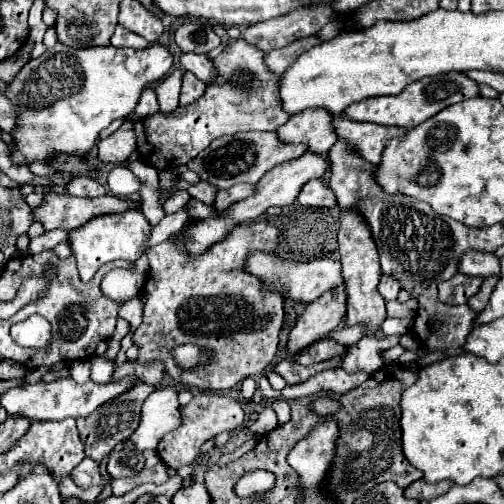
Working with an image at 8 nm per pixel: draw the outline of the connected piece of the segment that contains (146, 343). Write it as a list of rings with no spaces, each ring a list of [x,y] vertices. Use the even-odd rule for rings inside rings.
[[[268,222],[240,224],[232,228],[232,232],[218,244],[210,246],[204,254],[192,256],[182,244],[182,232],[172,234],[158,246],[146,250],[150,260],[150,278],[146,282],[146,304],[144,304],[144,320],[140,328],[134,332],[134,344],[140,346],[140,362],[146,360],[162,360],[166,364],[168,374],[176,382],[184,382],[190,386],[198,386],[204,390],[230,390],[240,380],[248,376],[256,376],[262,372],[278,348],[278,334],[284,324],[284,298],[280,298],[280,290],[264,290],[260,278],[252,278],[244,270],[244,262],[248,254],[254,252],[276,252],[278,250],[280,230]],[[182,344],[194,344],[212,354],[212,362],[200,366],[200,370],[180,370],[176,360],[172,358],[172,350]]]

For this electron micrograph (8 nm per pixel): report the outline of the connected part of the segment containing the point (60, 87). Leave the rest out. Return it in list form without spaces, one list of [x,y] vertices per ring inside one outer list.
[[[56,44],[52,50],[46,50],[40,58],[28,62],[4,92],[18,112],[16,130],[12,134],[16,140],[16,150],[12,152],[14,162],[46,162],[56,152],[88,154],[100,130],[116,118],[134,114],[140,92],[166,78],[172,64],[174,56],[160,44],[144,50],[114,46],[70,48]]]

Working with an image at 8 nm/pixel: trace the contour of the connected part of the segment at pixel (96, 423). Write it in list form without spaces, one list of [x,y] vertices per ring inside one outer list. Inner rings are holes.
[[[140,384],[140,386],[134,386],[132,390],[120,394],[118,398],[114,398],[112,402],[106,402],[104,406],[100,406],[96,412],[92,412],[88,418],[80,418],[76,420],[78,422],[78,430],[80,430],[80,440],[84,444],[84,452],[88,458],[100,462],[102,458],[106,458],[112,448],[122,442],[124,438],[130,438],[132,432],[138,428],[138,422],[140,422],[140,406],[142,402],[146,400],[146,396],[150,392],[154,392],[156,388],[152,388],[150,384]]]

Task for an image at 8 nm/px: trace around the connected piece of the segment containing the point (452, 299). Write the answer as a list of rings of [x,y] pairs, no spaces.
[[[458,272],[450,280],[440,282],[440,286],[438,286],[438,298],[440,298],[440,302],[450,304],[450,306],[466,304],[468,298],[472,298],[478,292],[482,280],[484,278],[472,278],[468,274],[460,274]]]

